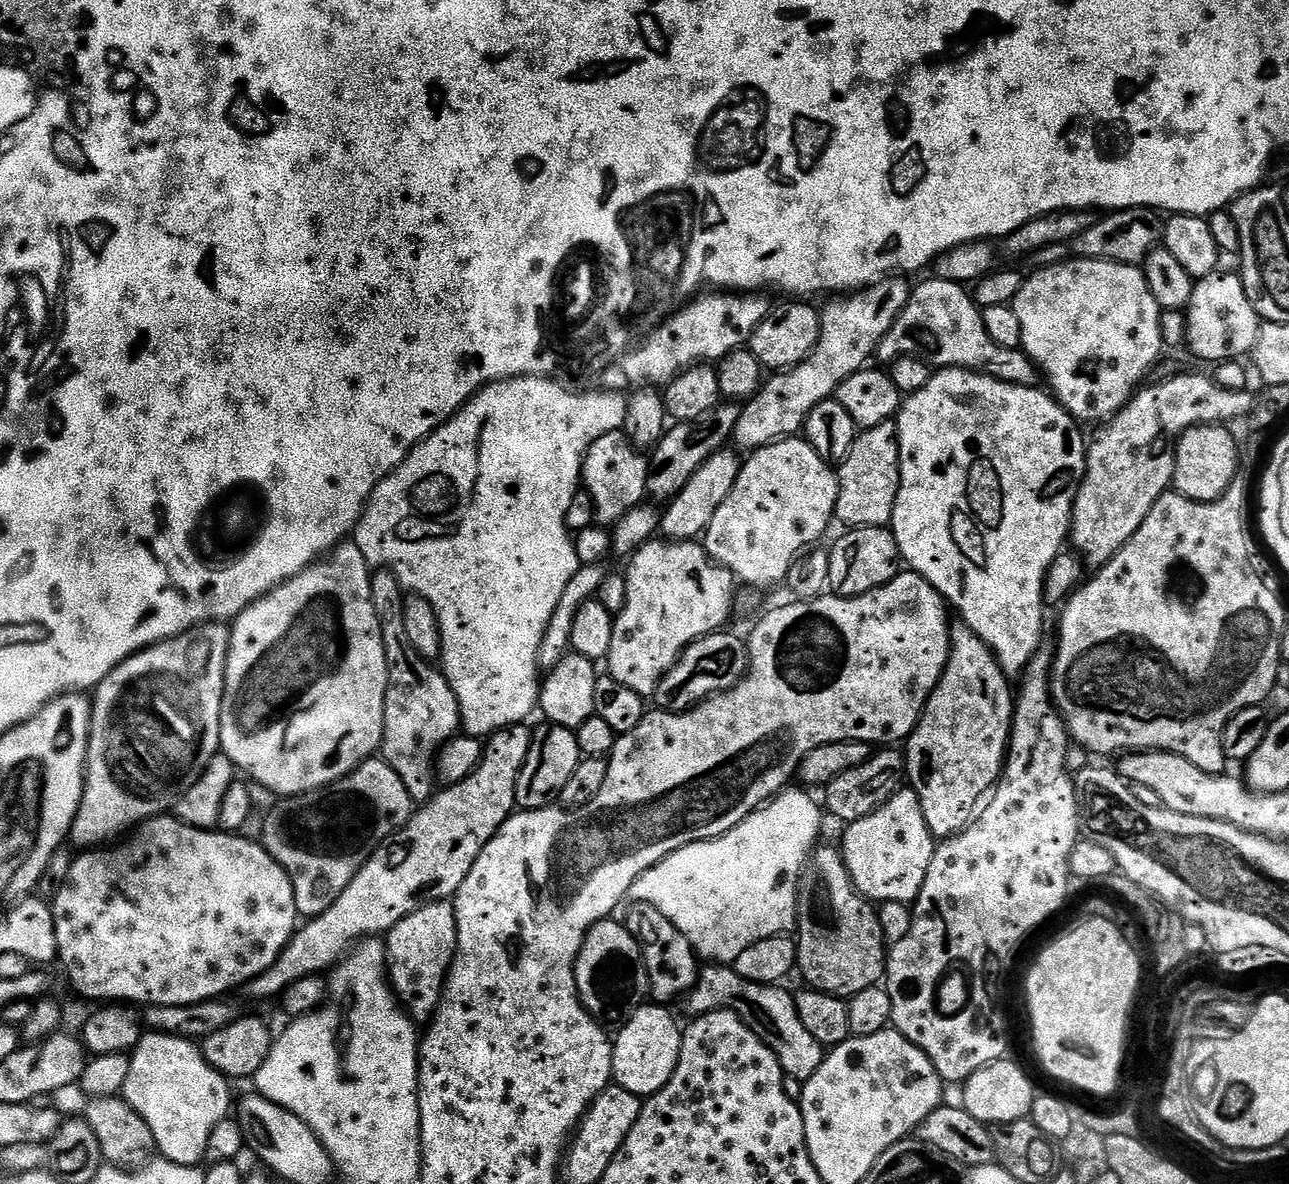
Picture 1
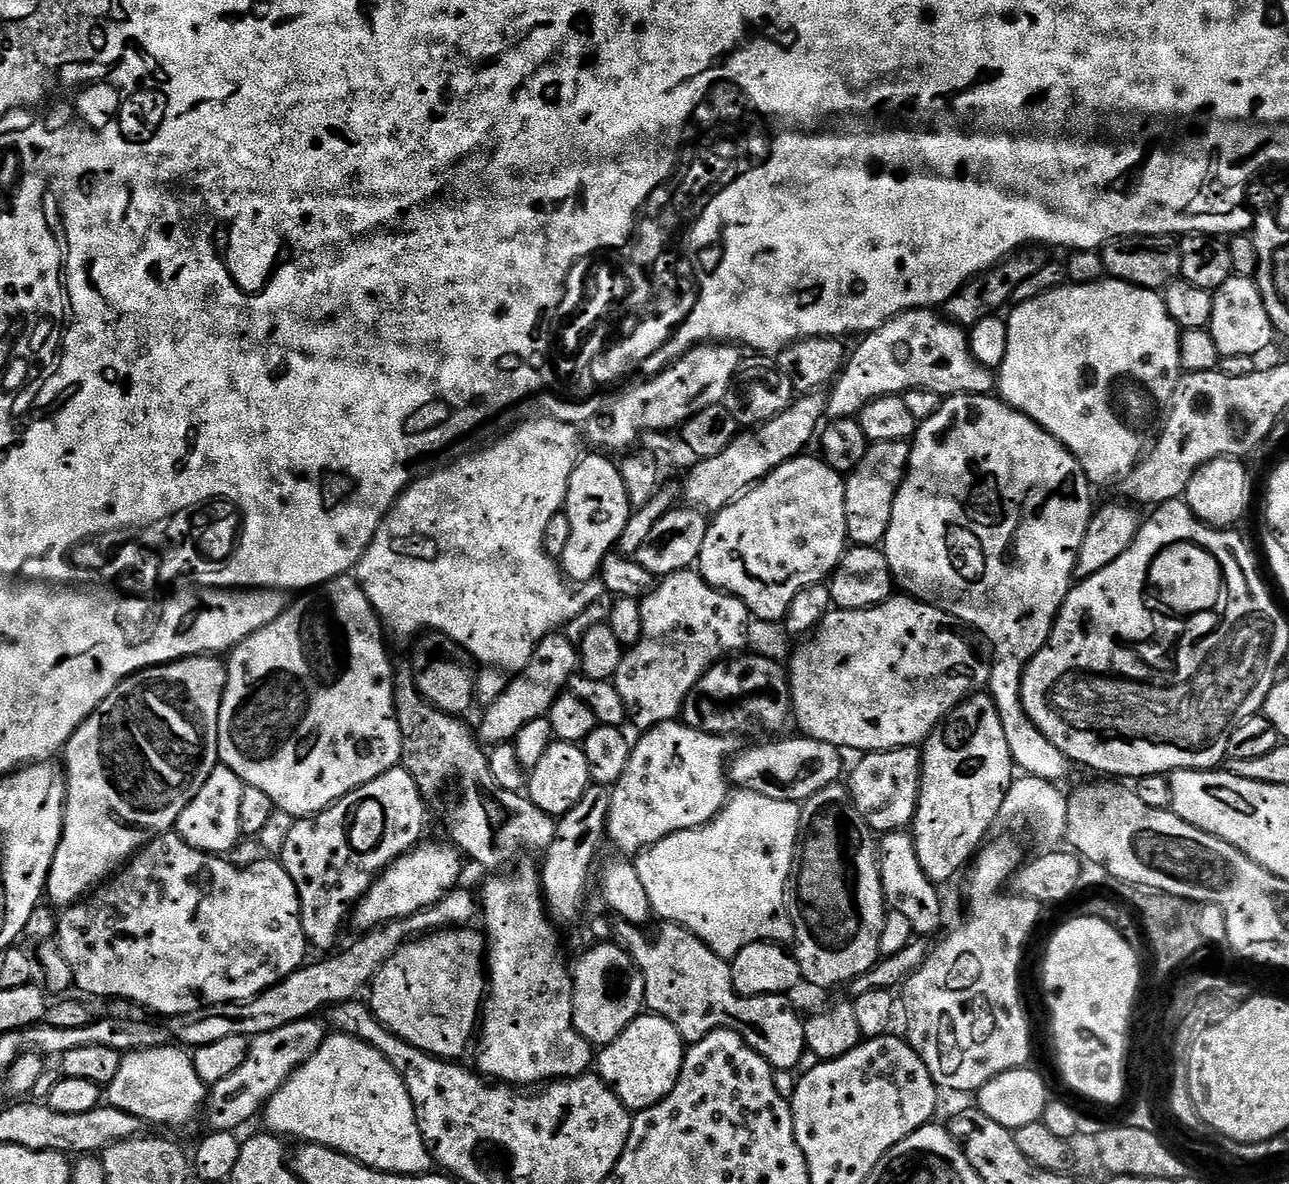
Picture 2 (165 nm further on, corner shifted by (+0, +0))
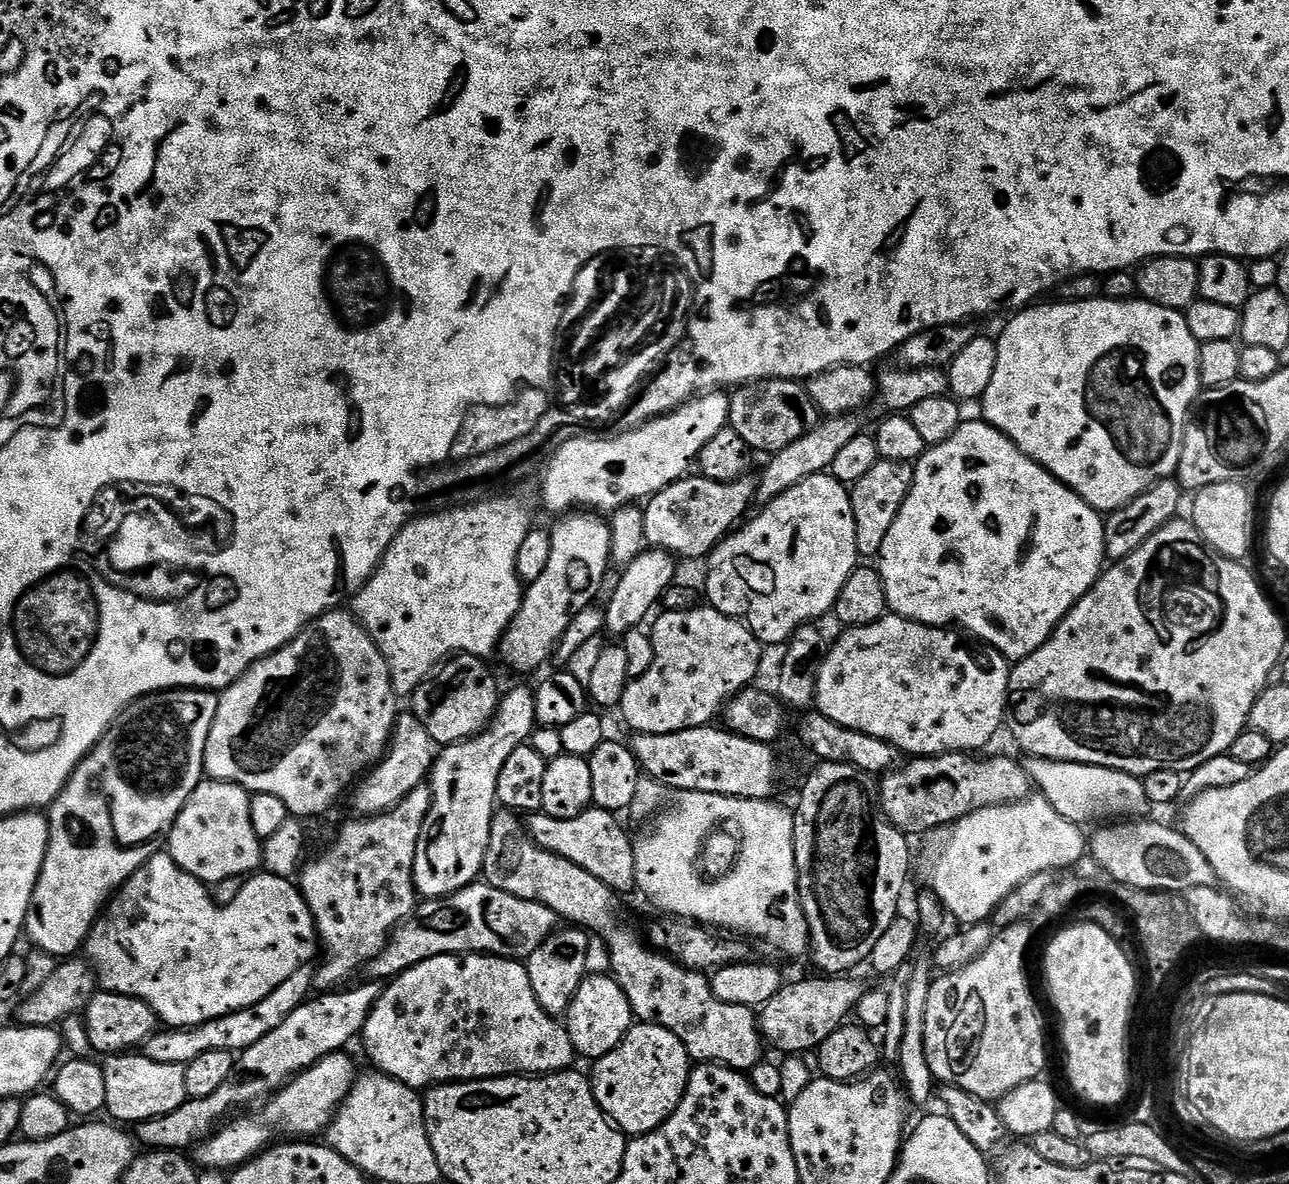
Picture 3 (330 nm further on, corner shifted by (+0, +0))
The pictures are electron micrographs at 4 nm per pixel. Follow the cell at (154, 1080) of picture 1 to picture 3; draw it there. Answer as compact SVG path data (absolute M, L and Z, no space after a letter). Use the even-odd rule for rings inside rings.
M112 1054L105 1060L108 1061L103 1061L102 1067L106 1074L106 1112L113 1121L135 1126L142 1120L178 1110L188 1099L183 1064L159 1064L142 1054Z

